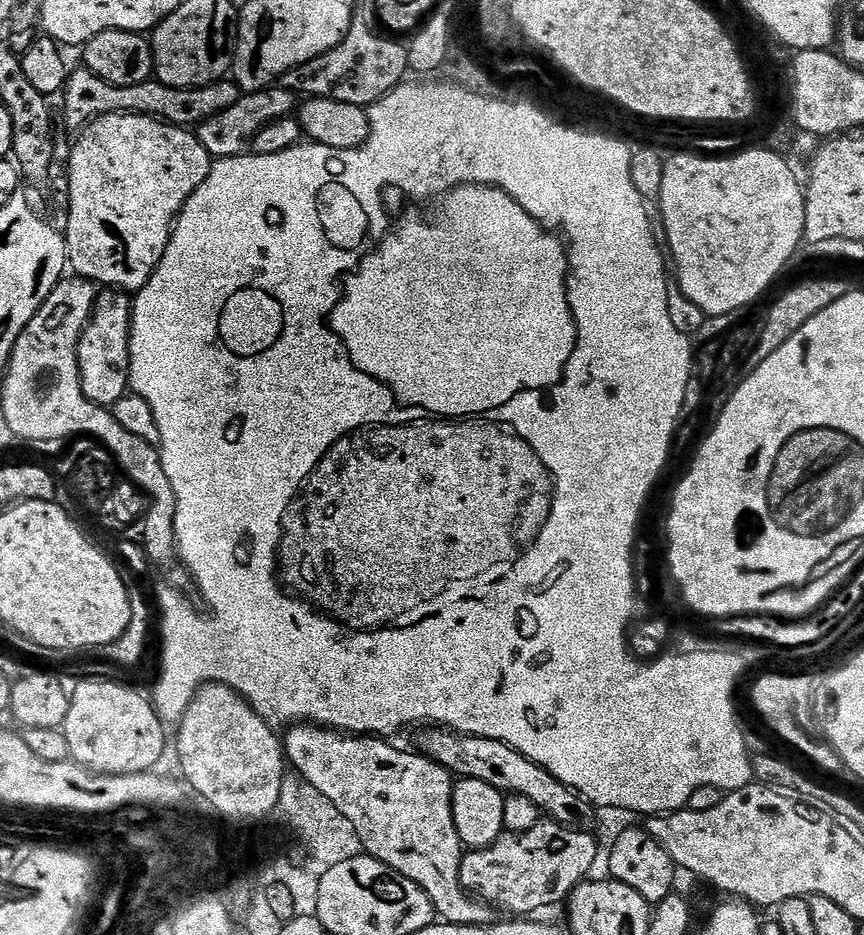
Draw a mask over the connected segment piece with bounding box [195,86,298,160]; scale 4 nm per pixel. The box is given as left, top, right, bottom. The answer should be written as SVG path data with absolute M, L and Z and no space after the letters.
M269 86L260 92L249 92L241 95L230 110L222 110L214 118L206 118L195 129L195 134L202 142L202 146L208 155L216 160L225 160L231 156L243 156L252 147L252 140L266 126L270 126L275 120L282 120L293 115L298 100L287 88Z

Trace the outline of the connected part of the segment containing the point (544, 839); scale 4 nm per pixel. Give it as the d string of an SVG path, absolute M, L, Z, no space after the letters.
M542 822L534 830L525 832L505 832L488 848L468 850L460 857L460 885L475 899L483 900L493 909L513 912L516 918L524 918L543 908L563 905L568 895L579 884L589 879L592 867L596 864L596 840L588 830L569 830L559 824Z

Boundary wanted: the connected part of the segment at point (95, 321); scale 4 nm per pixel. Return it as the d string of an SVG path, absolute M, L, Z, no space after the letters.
M104 290L96 297L91 318L76 348L83 393L100 407L110 408L128 391L129 330L132 328L132 303L127 293Z

